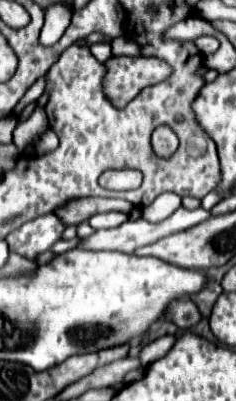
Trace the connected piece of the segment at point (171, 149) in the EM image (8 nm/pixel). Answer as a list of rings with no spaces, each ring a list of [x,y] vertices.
[[[161,125],[153,131],[153,137],[151,137],[151,147],[155,149],[155,155],[159,157],[171,157],[175,151],[177,151],[177,135],[173,133],[173,130],[166,125]]]

